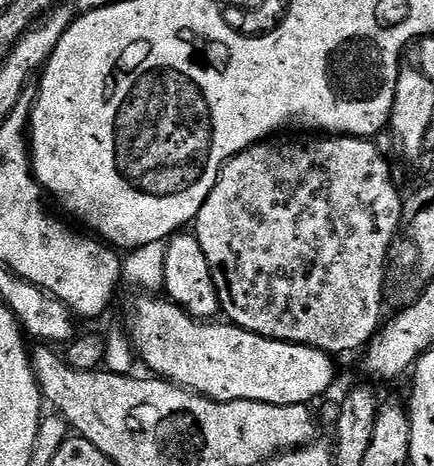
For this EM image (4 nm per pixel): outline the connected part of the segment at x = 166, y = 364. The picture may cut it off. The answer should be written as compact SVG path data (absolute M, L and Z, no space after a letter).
M142 294L142 299L138 303L133 303L129 307L129 312L125 315L124 330L127 332L129 342L133 344L133 350L136 358L141 359L150 367L154 376L168 379L171 383L177 383L180 387L186 387L188 391L198 391L200 395L206 395L209 399L213 399L216 403L230 403L231 401L259 401L260 403L270 403L271 405L299 405L304 403L306 405L312 404L312 399L317 399L329 386L333 383L333 378L336 377L337 371L333 368L335 363L334 356L329 355L325 351L320 351L314 347L307 345L299 345L298 343L284 343L283 341L275 341L268 339L262 335L256 335L250 331L245 331L241 327L235 327L228 321L198 321L192 319L189 314L181 307L177 307L174 303L170 303L165 297L152 297L150 294Z

